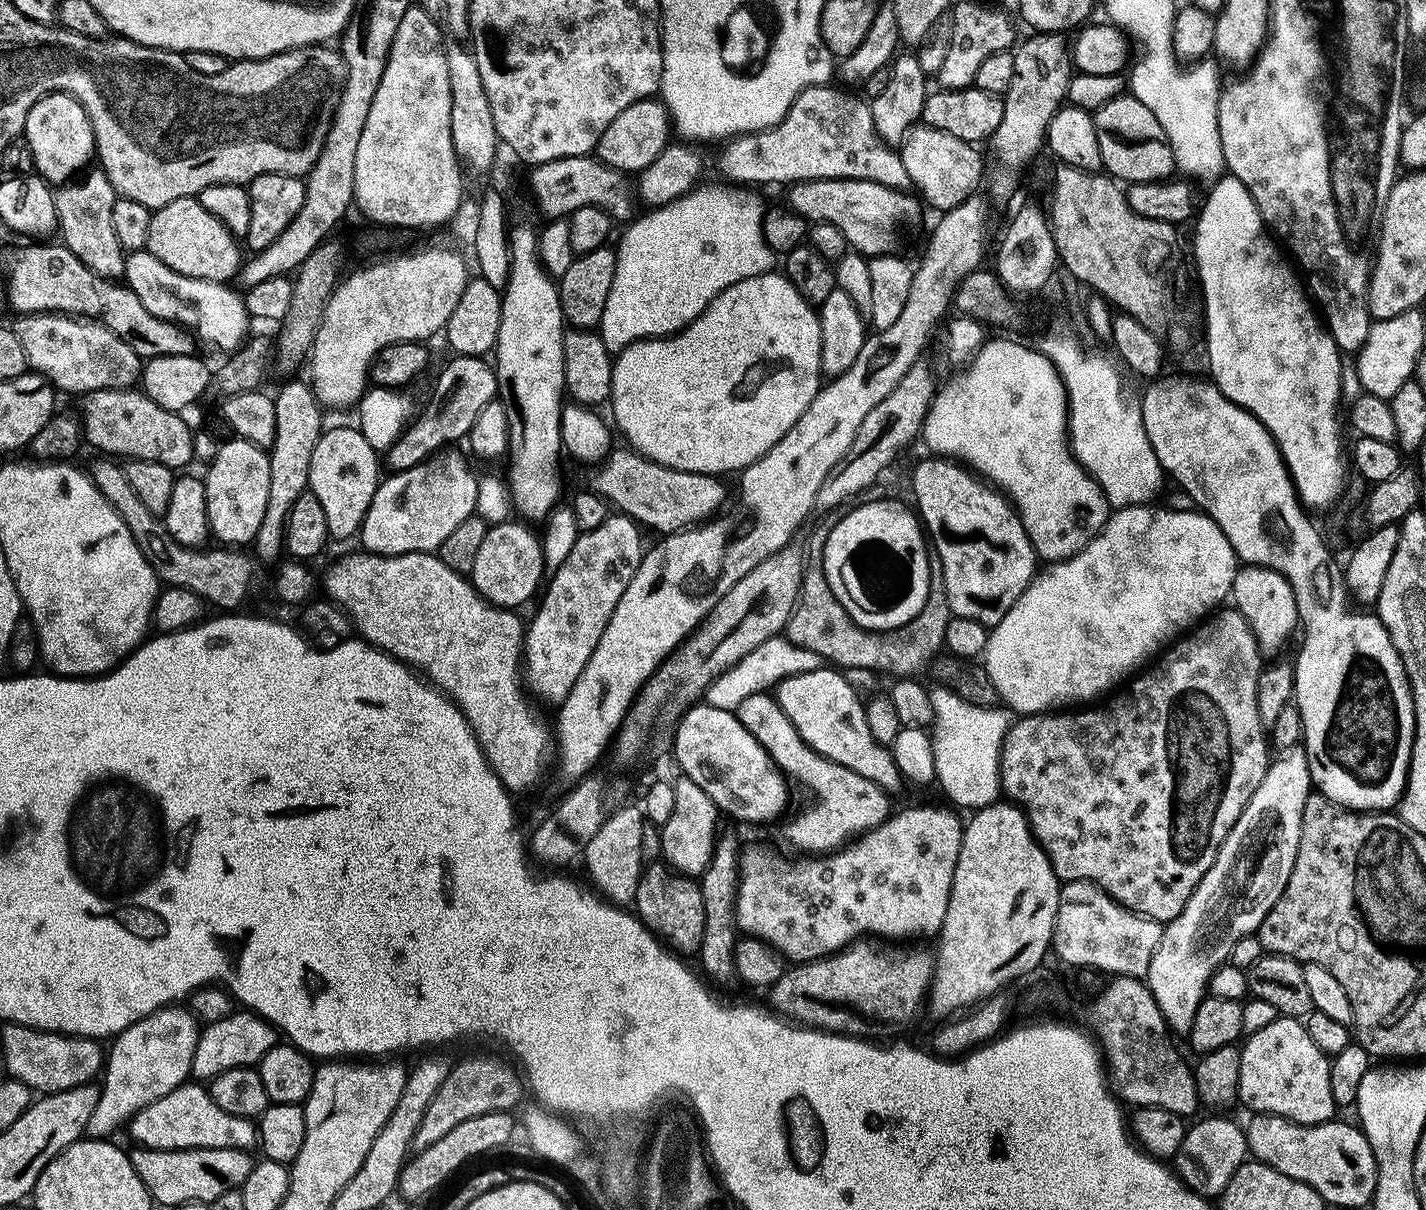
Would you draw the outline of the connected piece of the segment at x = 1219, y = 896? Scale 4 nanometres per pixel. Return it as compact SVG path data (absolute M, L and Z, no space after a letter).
M1303 747L1285 752L1276 759L1271 761L1262 786L1258 786L1242 818L1238 818L1234 830L1220 847L1214 866L1208 871L1206 878L1202 878L1194 898L1190 898L1180 917L1164 928L1164 937L1154 954L1154 962L1150 962L1146 983L1162 1010L1164 1021L1173 1033L1187 1034L1192 1031L1198 1006L1202 1006L1209 995L1212 977L1218 969L1231 961L1234 946L1245 943L1259 933L1270 910L1274 910L1274 906L1278 906L1278 902L1286 894L1290 874L1294 874L1294 862L1298 862L1298 846L1302 842L1302 810L1306 810L1306 802L1313 795L1314 785L1308 754Z

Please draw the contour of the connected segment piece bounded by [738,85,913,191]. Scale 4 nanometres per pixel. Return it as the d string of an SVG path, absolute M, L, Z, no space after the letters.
M820 85L807 88L791 107L790 114L776 128L764 131L764 166L748 166L748 178L739 185L794 184L818 180L862 180L872 181L890 189L909 191L913 187L910 174L899 153L891 150L877 134L871 105L865 100L844 94L834 86Z

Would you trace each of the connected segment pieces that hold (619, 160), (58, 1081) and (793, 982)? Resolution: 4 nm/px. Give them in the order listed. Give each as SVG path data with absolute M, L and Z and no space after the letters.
M656 98L643 100L630 106L630 110L625 110L619 118L614 118L610 130L602 134L595 155L603 164L614 170L639 174L654 166L654 162L658 162L660 155L668 149L673 136L674 125L668 107Z
M5 1023L4 1064L13 1081L25 1084L36 1094L51 1094L91 1084L105 1071L106 1052L95 1039L66 1036L59 1032L39 1032L21 1024Z
M857 942L843 952L829 956L827 960L813 960L811 964L792 966L787 969L779 982L770 989L771 1007L779 1015L805 1028L830 1032L842 1036L880 1038L883 1032L895 1028L908 1028L923 1012L930 1000L932 979L936 977L936 956L924 948L913 952L887 952L876 944Z

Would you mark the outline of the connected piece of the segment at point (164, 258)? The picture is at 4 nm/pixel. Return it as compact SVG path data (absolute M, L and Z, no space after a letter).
M195 196L178 198L170 206L159 209L152 217L147 251L154 254L170 270L195 280L209 280L215 284L228 284L240 275L246 256L240 253L241 241Z

